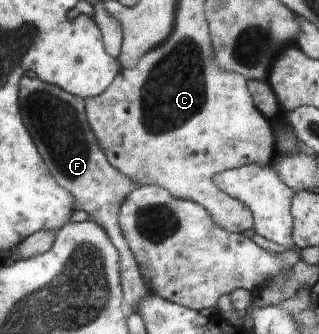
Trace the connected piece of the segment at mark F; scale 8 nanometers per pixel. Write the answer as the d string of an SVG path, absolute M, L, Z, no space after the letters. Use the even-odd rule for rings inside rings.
M22 78L20 83L20 108L21 117L24 118L25 125L29 133L32 134L33 141L36 142L37 149L40 150L45 164L49 166L49 172L58 185L70 192L74 196L74 211L84 211L90 220L97 221L106 230L108 238L116 248L119 256L121 285L125 288L125 302L131 313L136 313L136 308L140 300L148 293L144 285L138 264L134 254L130 251L120 229L119 213L126 198L138 187L134 180L130 180L126 174L122 174L113 168L102 152L94 132L87 120L85 110L85 100L68 94L54 84L46 84L39 78Z

